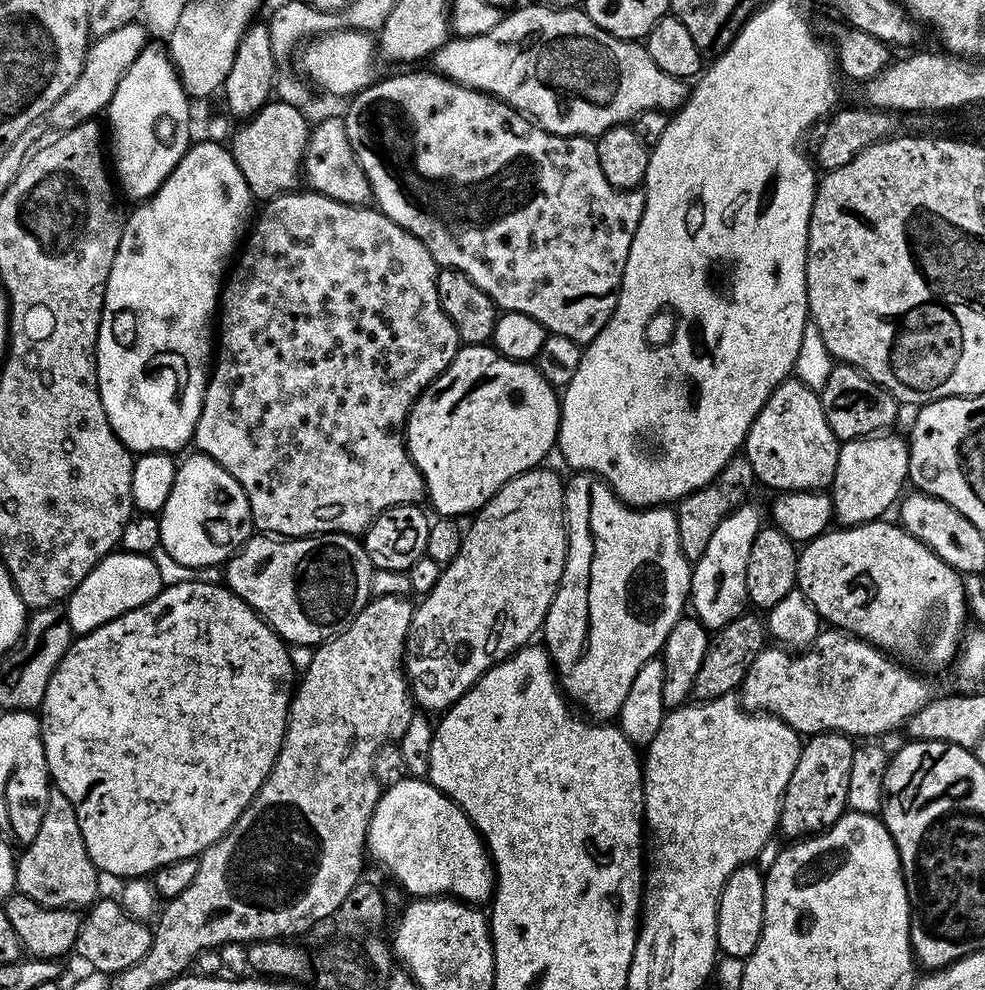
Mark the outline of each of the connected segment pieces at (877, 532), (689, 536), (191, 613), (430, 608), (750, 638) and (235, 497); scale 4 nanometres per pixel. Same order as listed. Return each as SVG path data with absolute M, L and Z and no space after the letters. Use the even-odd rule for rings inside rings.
M881 518L872 520L868 524L840 526L835 530L823 532L818 538L807 541L807 543L799 549L796 558L796 588L798 592L801 592L801 594L808 599L809 606L813 608L811 611L815 613L825 625L831 626L833 629L848 632L852 637L859 637L866 643L870 643L874 647L879 648L881 652L897 658L905 665L911 666L921 673L929 674L928 672L940 672L943 668L951 669L954 661L957 659L958 653L961 651L962 637L966 632L964 623L968 620L968 596L964 593L965 577L957 572L955 568L950 567L946 562L942 562L942 558L938 558L938 554L934 554L934 550L930 550L925 544L918 542L918 538L911 536L905 528L900 527L899 523L892 522L892 524L887 524L888 522L887 519Z
M737 454L718 473L711 484L700 488L697 492L691 492L679 501L678 507L675 509L678 522L678 542L682 546L682 554L689 562L695 562L698 558L702 558L702 554L706 554L706 546L710 543L714 530L718 530L718 522L722 522L722 518L729 516L734 509L749 499L748 491L751 490L752 484L756 483L757 478L750 462L743 455Z
M182 582L167 585L142 607L106 622L93 632L77 635L62 662L58 662L50 678L50 686L46 686L46 698L40 703L38 715L51 783L62 790L66 798L70 798L94 867L103 875L105 872L108 876L144 878L164 864L191 856L199 857L201 852L221 840L258 794L278 758L288 725L288 705L292 703L293 691L294 669L289 645L260 617L260 613L223 583Z
M548 466L531 468L528 472L523 472L514 478L510 478L510 482L503 484L482 505L480 511L471 517L472 525L466 528L464 532L462 550L458 550L458 558L454 558L454 562L443 565L434 590L430 590L427 596L419 601L420 604L417 603L415 605L408 637L404 643L404 671L408 678L408 687L412 693L412 699L419 707L421 704L422 707L429 708L429 710L424 710L429 713L436 712L435 714L443 713L451 708L456 700L465 696L494 665L501 664L507 656L525 647L531 641L528 639L535 632L537 635L543 629L544 619L554 602L554 594L560 585L562 570L566 566L566 554L568 553L568 526L564 523L564 486L565 481L563 479L560 480L559 474L551 472Z
M751 614L734 618L734 622L715 629L708 637L706 658L702 658L698 678L694 678L692 696L697 701L703 702L733 695L746 678L746 672L754 658L757 658L759 652L765 649L768 639L765 621L763 619L760 621L758 617Z
M191 454L176 465L174 486L166 506L158 514L160 547L178 558L182 566L223 565L253 535L252 515L242 486L218 462L203 454Z

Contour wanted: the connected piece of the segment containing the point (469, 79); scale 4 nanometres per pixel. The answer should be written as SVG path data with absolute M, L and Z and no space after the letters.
M540 2L518 8L509 11L486 34L449 38L432 53L431 67L456 84L497 96L529 120L535 120L538 127L559 136L599 138L606 130L628 124L646 110L675 110L687 101L689 85L666 74L666 70L658 70L643 43L623 40L602 30L579 7L550 8Z

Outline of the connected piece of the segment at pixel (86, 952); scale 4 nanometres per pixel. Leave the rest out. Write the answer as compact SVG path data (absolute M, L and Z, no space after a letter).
M100 898L83 913L74 952L86 958L94 972L115 974L134 966L148 953L152 934L153 929L145 921L132 917L119 899Z

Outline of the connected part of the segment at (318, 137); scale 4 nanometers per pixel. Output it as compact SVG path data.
M343 115L328 116L311 125L308 133L308 145L304 151L303 179L313 192L320 192L326 198L334 198L343 204L363 208L373 203L372 187L366 178L366 172L358 162L346 138L346 126Z

